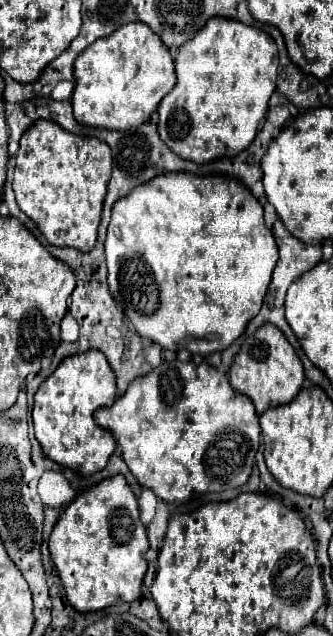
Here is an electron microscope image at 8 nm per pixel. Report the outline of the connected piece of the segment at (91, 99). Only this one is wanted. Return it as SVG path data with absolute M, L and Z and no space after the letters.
M141 22L123 24L113 34L95 40L75 60L75 90L71 96L73 114L79 124L129 130L149 120L159 102L175 88L177 76L173 58L161 38Z

